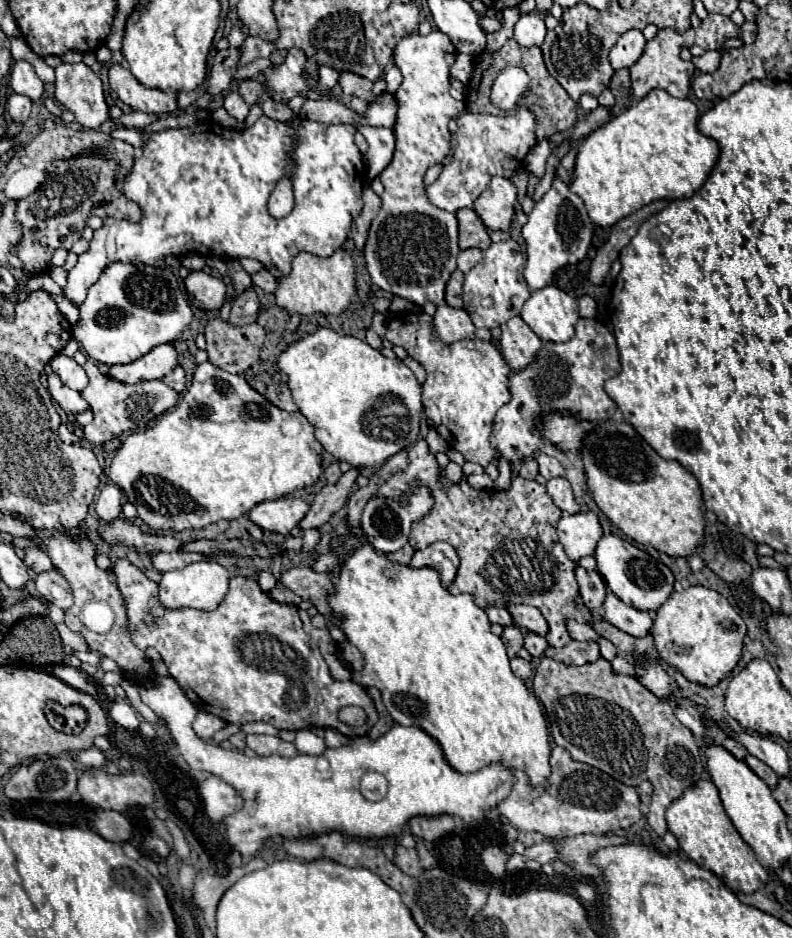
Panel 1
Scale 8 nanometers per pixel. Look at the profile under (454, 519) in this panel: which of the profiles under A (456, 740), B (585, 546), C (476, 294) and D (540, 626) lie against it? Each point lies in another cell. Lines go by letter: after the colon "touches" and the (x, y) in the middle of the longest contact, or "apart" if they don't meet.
A: touches (470, 595)
B: touches (560, 542)
C: apart
D: touches (538, 609)

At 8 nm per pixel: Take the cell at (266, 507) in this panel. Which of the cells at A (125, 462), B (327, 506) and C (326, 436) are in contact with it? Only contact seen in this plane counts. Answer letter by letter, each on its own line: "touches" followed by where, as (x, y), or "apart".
A: touches (269, 499)
B: touches (305, 515)
C: apart

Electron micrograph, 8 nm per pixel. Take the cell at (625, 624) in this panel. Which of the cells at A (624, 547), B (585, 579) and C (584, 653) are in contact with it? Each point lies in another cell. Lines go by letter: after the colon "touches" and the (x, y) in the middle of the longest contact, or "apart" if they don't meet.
A: touches (627, 603)
B: touches (603, 601)
C: apart

